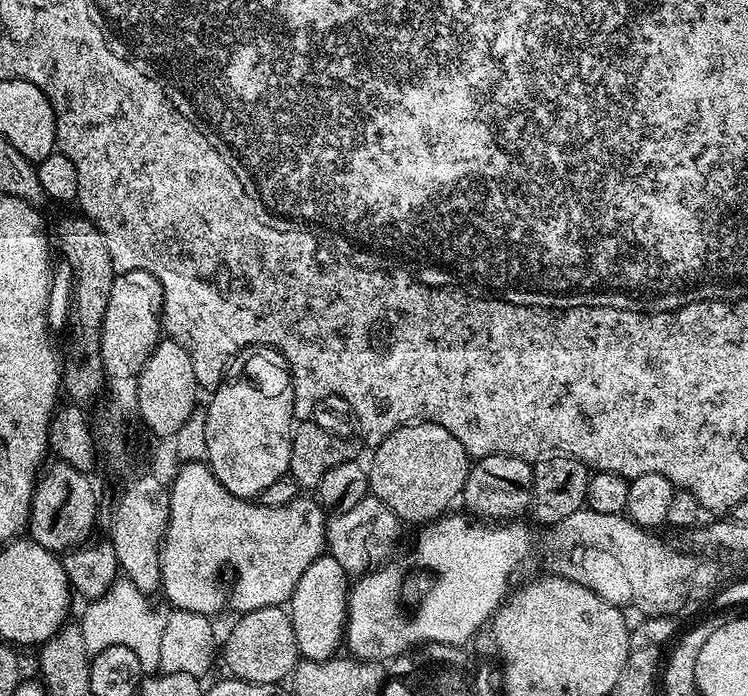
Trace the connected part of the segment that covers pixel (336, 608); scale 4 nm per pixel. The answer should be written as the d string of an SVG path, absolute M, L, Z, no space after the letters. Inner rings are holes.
M319 556L310 562L310 566L306 566L306 574L298 578L298 586L294 586L292 599L286 605L288 617L294 626L294 638L303 659L330 660L339 653L336 651L342 648L346 640L349 591L349 573L338 566L333 556Z

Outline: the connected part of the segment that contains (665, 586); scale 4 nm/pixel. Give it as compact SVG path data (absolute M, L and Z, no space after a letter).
M585 506L555 525L551 532L552 562L559 575L589 585L591 592L598 594L608 604L619 608L632 606L645 617L673 615L683 606L691 592L699 590L706 594L710 591L710 594L717 587L718 568L714 563L698 562L690 556L678 554L654 536L655 533L642 528L622 514L600 514Z

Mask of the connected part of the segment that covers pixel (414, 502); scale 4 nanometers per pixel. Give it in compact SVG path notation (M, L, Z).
M413 422L393 427L382 443L375 445L372 461L367 461L368 491L376 496L402 522L408 520L415 526L423 526L447 513L452 499L459 497L464 491L464 483L468 477L470 457L462 446L458 436L450 434L437 424Z

